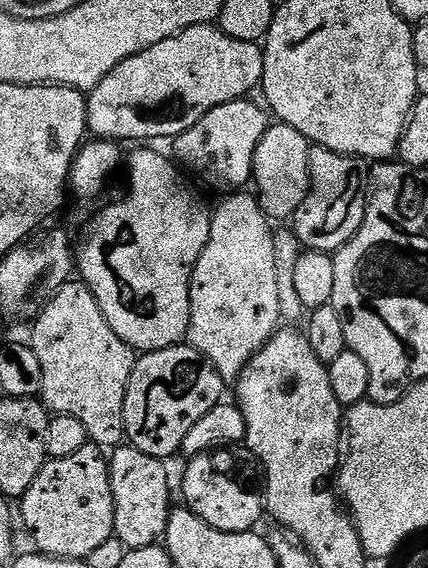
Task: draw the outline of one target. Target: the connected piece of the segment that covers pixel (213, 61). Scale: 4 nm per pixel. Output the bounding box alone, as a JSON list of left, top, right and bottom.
[86,24,263,143]

